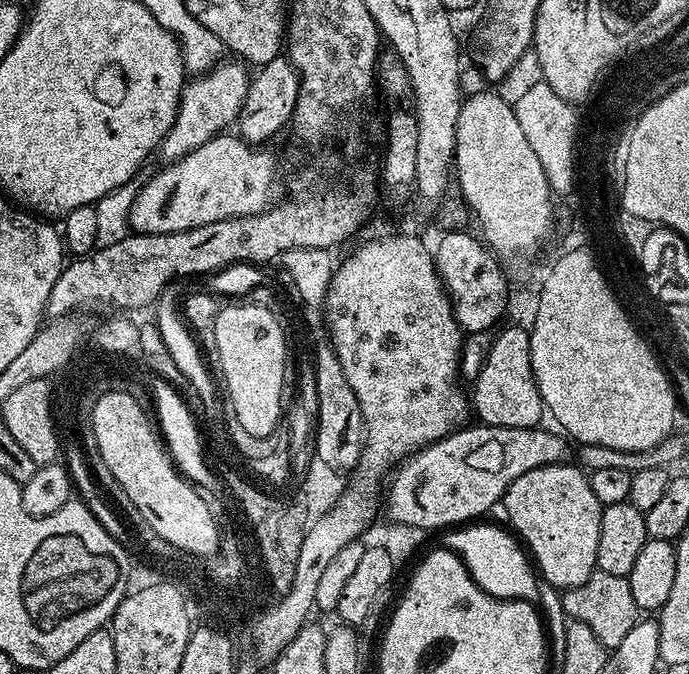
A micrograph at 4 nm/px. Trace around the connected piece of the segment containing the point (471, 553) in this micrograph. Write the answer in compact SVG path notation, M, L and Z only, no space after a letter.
M472 524L463 528L454 528L443 533L444 544L463 562L471 574L473 583L480 590L497 600L517 600L525 603L537 603L540 596L539 577L519 541L509 534L488 524Z

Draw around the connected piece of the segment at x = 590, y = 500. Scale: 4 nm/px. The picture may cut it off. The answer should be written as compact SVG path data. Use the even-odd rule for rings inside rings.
M568 462L547 464L538 470L530 470L530 474L522 474L522 478L510 485L502 501L502 508L508 511L509 522L516 527L515 535L526 545L539 575L559 590L582 586L582 582L597 571L598 530L602 522L602 506L598 498L594 498L594 490L590 490L588 476L579 467L571 468L570 465Z

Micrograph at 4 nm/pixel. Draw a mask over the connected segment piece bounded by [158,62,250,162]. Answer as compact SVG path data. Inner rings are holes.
M220 62L211 71L193 75L185 83L174 122L162 138L158 149L158 156L161 156L164 162L181 160L186 153L193 152L198 146L210 142L214 136L221 135L225 130L231 129L228 128L231 124L233 127L239 121L250 72L247 72L249 69L243 63L232 63L236 64Z

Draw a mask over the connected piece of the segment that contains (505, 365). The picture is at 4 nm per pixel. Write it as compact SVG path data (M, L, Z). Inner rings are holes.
M501 327L495 333L490 354L478 374L478 378L470 388L470 408L476 412L479 423L489 424L489 426L502 426L503 428L534 428L541 423L540 419L545 419L546 409L544 399L538 390L538 382L534 378L534 370L530 362L530 332L524 328L504 328Z

